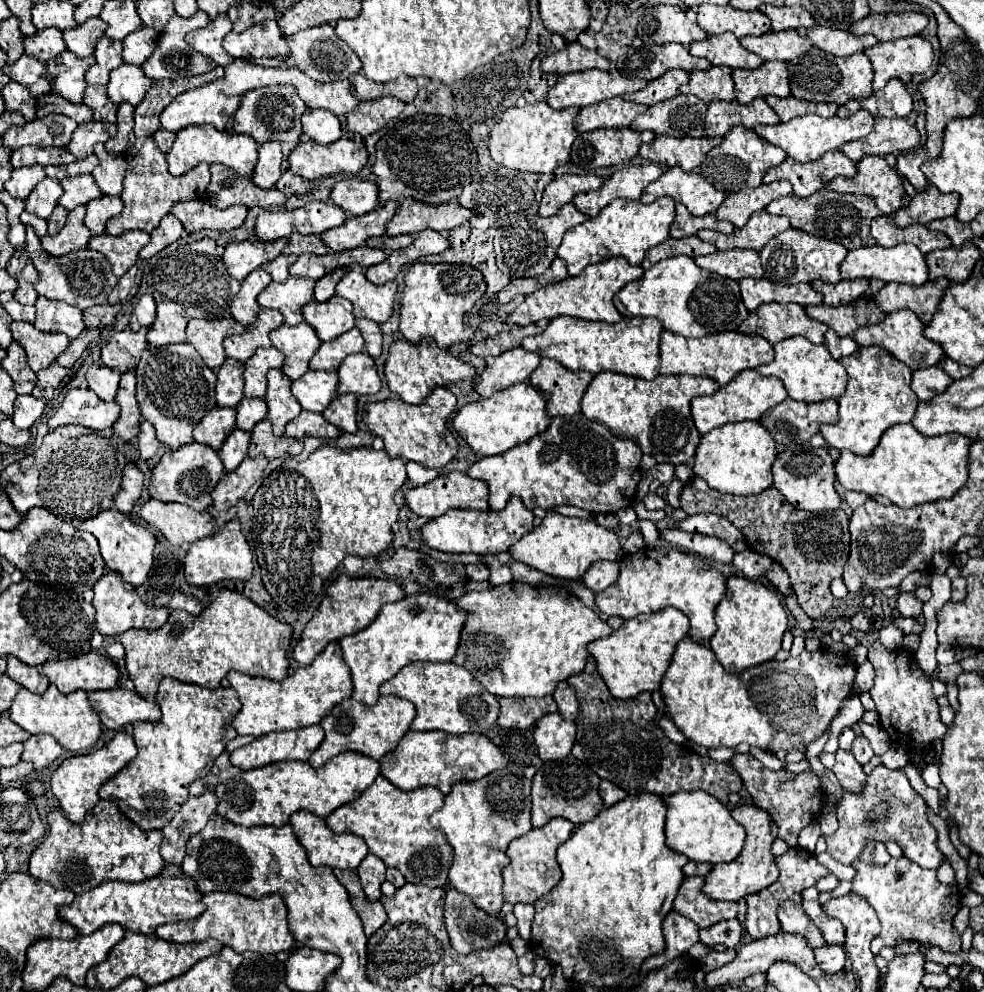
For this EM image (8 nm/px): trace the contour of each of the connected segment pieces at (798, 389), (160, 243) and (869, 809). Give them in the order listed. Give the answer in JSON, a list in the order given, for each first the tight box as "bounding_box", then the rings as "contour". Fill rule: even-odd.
[{"bounding_box":[757,337,847,401],"contour":[[[789,337],[775,345],[775,359],[769,365],[757,367],[761,375],[771,375],[783,381],[785,391],[795,401],[825,401],[837,399],[847,387],[847,371],[845,367],[831,357],[825,345],[813,345],[805,337]]]},{"bounding_box":[139,215,181,259],"contour":[[[165,215],[159,223],[159,227],[155,227],[155,231],[151,233],[151,241],[139,251],[141,259],[149,259],[155,253],[159,253],[161,249],[165,249],[167,245],[171,245],[173,241],[177,241],[181,237],[181,221],[175,215]]]},{"bounding_box":[825,765,943,869],"contour":[[[877,765],[873,769],[873,773],[869,775],[869,781],[861,795],[845,793],[845,797],[837,803],[837,819],[839,819],[839,829],[833,835],[827,835],[825,841],[827,841],[827,853],[843,865],[849,865],[853,859],[857,859],[857,855],[861,855],[861,851],[863,851],[865,841],[869,841],[869,839],[883,841],[883,843],[895,841],[903,849],[905,857],[909,857],[911,861],[915,861],[917,865],[921,865],[925,869],[939,869],[939,865],[943,861],[943,853],[937,847],[937,831],[927,819],[927,805],[925,805],[923,797],[915,793],[907,775],[901,771],[889,771],[885,765]]]}]

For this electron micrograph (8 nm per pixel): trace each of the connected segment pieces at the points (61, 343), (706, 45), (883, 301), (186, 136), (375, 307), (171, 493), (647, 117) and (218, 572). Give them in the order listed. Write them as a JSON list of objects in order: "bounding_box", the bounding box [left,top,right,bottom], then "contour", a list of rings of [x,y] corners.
[{"bounding_box":[11,321,69,373],"contour":[[[13,321],[11,331],[13,331],[13,339],[25,347],[29,367],[35,373],[45,369],[45,365],[51,365],[69,345],[67,335],[43,333],[35,329],[33,323],[25,323],[25,321]]]},{"bounding_box":[689,33,763,69],"contour":[[[729,33],[691,43],[689,53],[693,57],[705,57],[711,65],[725,65],[729,69],[757,69],[763,63],[761,57],[753,55],[751,51],[745,51],[739,39]]]},{"bounding_box":[875,277,949,325],"contour":[[[945,277],[927,281],[925,285],[919,285],[919,287],[885,283],[885,287],[875,295],[875,303],[885,313],[891,313],[897,309],[911,309],[915,315],[923,315],[923,323],[927,325],[939,307],[939,299],[943,297],[947,285],[949,285],[949,279]]]},{"bounding_box":[167,125,257,177],"contour":[[[191,125],[177,133],[177,139],[173,147],[167,153],[169,173],[171,175],[183,175],[189,169],[193,169],[197,163],[221,163],[227,167],[233,167],[239,175],[251,177],[255,165],[257,165],[257,143],[249,135],[233,135],[229,131],[219,131],[213,125]]]},{"bounding_box":[337,267,397,325],"contour":[[[353,267],[337,283],[337,295],[353,303],[353,315],[371,319],[379,325],[391,317],[395,293],[397,293],[395,281],[389,281],[385,285],[373,285],[365,279],[361,267]]]},{"bounding_box":[149,443,225,511],"contour":[[[189,443],[185,447],[179,447],[177,451],[163,453],[163,457],[159,459],[159,463],[153,469],[149,493],[153,499],[163,501],[163,503],[177,501],[177,503],[189,505],[195,511],[205,511],[213,503],[211,491],[215,489],[217,481],[223,475],[225,475],[225,469],[223,469],[223,463],[221,463],[217,451],[213,451],[211,447],[201,445],[201,443]]]},{"bounding_box":[631,95,707,137],"contour":[[[675,95],[673,99],[651,105],[631,123],[633,131],[651,131],[669,137],[703,137],[707,103],[695,95]]]},{"bounding_box":[185,519,253,587],"contour":[[[237,519],[221,527],[217,535],[211,535],[209,539],[201,539],[201,543],[193,543],[193,547],[189,547],[185,557],[185,579],[189,585],[197,585],[197,587],[213,585],[225,579],[249,579],[251,571],[253,571],[253,555],[241,533]]]}]

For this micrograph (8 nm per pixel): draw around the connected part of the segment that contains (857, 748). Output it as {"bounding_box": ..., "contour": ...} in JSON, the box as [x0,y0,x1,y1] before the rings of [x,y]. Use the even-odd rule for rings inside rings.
{"bounding_box":[853,735,873,765],"contour":[[[863,735],[855,737],[855,741],[853,741],[853,757],[857,759],[859,765],[865,765],[873,757],[873,749]]]}

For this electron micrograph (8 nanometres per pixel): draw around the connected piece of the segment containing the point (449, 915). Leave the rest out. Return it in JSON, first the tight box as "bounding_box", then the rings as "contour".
{"bounding_box":[445,885,507,955],"contour":[[[451,885],[445,889],[445,927],[447,927],[449,939],[451,939],[451,947],[455,951],[465,953],[465,955],[469,951],[477,951],[477,949],[485,949],[485,947],[495,947],[501,939],[505,939],[505,929],[507,929],[505,923],[497,915],[485,913],[483,909],[473,905],[467,895],[459,893]]]}

